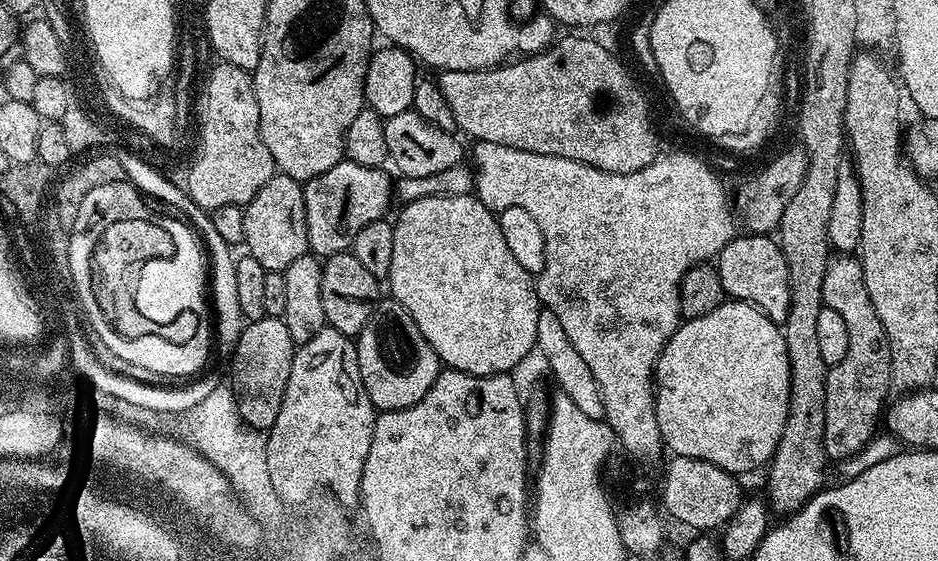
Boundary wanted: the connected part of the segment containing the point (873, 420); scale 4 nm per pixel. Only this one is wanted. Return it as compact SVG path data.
M836 254L829 259L826 278L822 278L822 298L825 308L842 314L849 340L846 358L831 365L826 378L824 454L829 461L848 460L871 442L879 424L881 427L892 388L890 354L886 330L882 330L878 310L874 310L874 302L870 302L870 294L866 294L866 278L855 255Z

